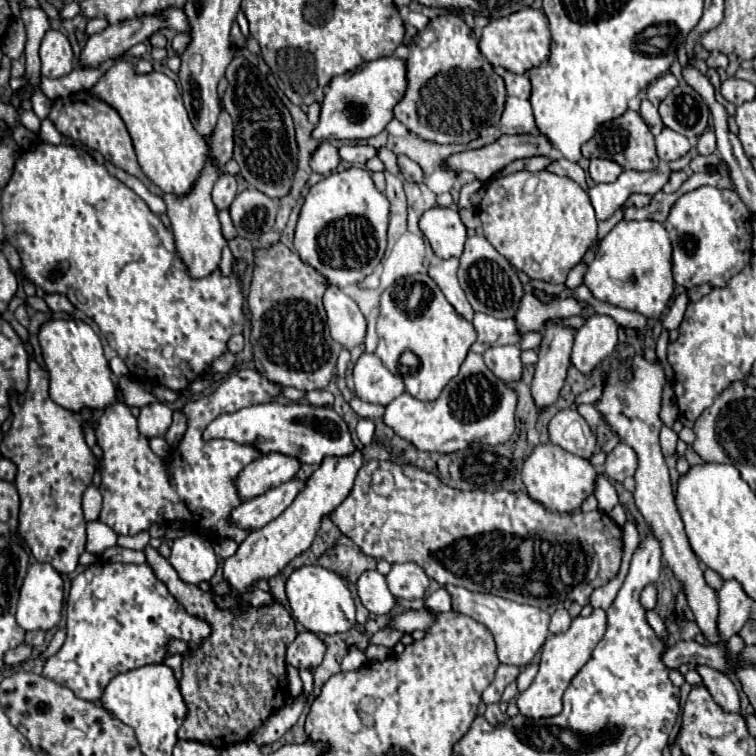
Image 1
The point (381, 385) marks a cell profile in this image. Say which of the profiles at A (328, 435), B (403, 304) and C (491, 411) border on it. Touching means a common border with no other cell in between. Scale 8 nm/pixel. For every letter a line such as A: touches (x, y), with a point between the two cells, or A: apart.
A: apart
B: touches (390, 372)
C: touches (395, 398)

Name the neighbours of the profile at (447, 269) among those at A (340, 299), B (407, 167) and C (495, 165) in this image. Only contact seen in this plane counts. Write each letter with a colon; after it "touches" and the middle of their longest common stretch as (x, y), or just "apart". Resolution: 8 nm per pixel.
A: apart
B: apart
C: apart

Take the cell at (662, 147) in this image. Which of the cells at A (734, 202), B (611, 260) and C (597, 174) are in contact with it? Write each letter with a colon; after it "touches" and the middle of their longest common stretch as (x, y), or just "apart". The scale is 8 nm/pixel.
A: apart
B: apart
C: apart

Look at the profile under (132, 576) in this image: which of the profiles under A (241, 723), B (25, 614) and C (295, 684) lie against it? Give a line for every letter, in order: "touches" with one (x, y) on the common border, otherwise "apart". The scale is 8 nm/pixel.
A: touches (184, 607)
B: touches (63, 609)
C: apart

